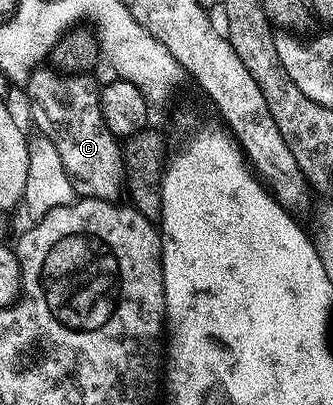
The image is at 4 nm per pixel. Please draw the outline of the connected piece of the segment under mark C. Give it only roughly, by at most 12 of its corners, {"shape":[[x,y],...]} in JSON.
{"shape":[[33,70],[30,118],[75,195],[118,202],[126,166],[85,74]]}

